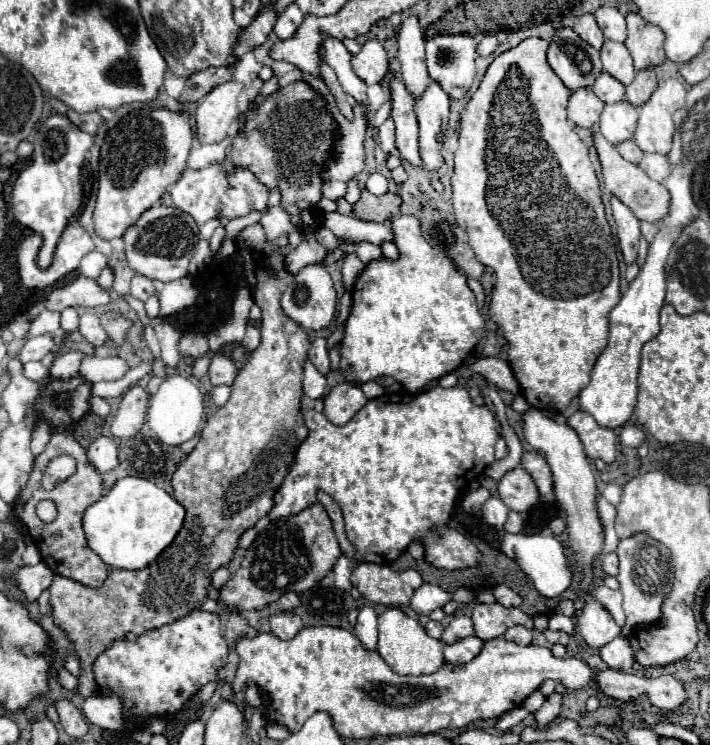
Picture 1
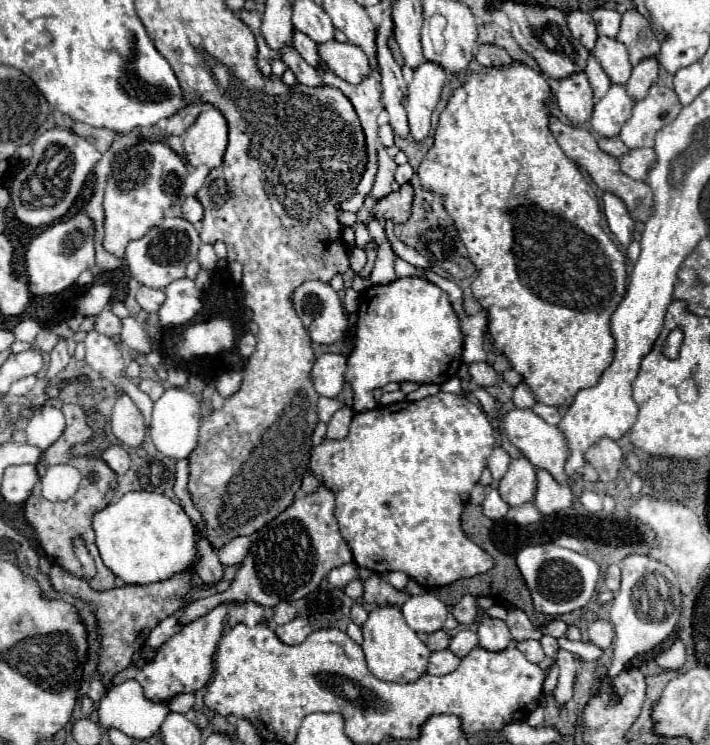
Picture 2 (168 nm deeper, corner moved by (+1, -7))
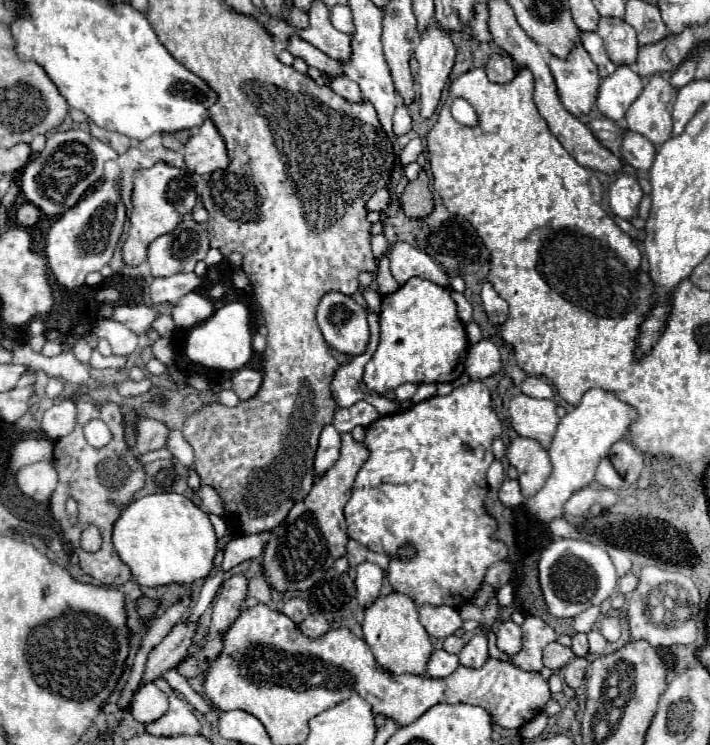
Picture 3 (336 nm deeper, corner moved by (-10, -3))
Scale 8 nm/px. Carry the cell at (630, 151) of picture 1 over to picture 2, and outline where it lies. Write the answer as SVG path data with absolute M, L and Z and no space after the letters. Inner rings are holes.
M598 138L598 144L604 152L622 158L624 154L628 154L628 148L624 146L624 142L620 142L620 138Z

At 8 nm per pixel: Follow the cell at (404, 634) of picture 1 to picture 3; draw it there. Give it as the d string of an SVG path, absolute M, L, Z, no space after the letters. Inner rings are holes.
M399 592L379 596L371 606L365 608L363 618L363 638L375 654L377 662L391 674L423 674L427 660L433 652L429 634L419 622L415 602Z

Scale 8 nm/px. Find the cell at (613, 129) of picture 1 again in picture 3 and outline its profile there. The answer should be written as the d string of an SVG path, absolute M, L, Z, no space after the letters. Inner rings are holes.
M617 66L617 70L599 84L597 108L603 116L621 122L631 102L641 94L643 86L645 80L635 74L631 66Z

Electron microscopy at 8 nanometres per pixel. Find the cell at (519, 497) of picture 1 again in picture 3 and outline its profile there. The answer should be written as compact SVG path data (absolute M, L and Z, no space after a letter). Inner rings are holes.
M517 436L507 448L507 460L519 470L521 494L525 498L539 492L543 488L543 482L551 474L547 450L533 438Z

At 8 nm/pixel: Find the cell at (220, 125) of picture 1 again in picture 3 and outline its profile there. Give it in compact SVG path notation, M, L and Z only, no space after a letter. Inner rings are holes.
M205 120L205 124L193 132L183 148L183 156L187 170L197 174L211 174L229 166L225 142L211 120Z

